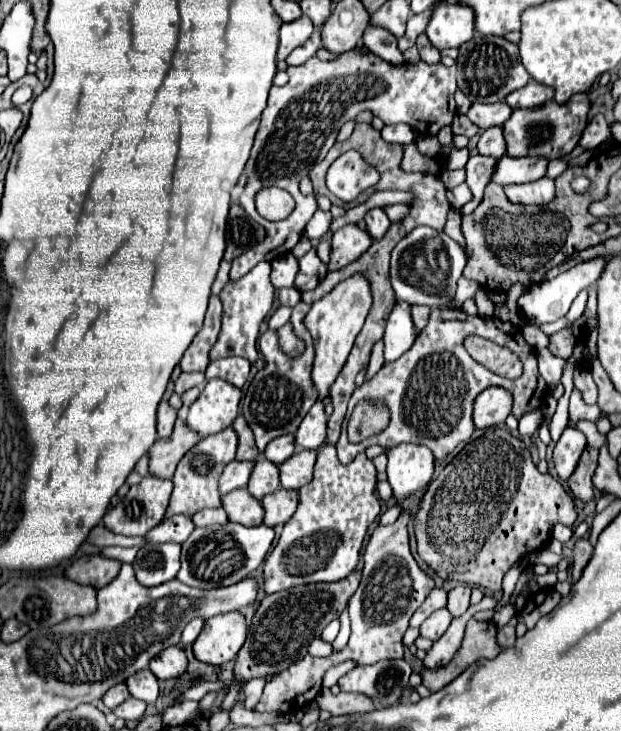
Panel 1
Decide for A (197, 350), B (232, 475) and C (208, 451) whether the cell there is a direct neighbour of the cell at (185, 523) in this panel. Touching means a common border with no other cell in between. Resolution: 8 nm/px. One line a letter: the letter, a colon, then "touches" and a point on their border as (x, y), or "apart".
A: apart
B: apart
C: touches (178, 514)

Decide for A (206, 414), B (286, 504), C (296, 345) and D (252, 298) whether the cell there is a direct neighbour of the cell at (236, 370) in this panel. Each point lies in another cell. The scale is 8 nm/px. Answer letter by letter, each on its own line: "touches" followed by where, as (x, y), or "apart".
A: touches (224, 380)
B: apart
C: apart
D: touches (231, 356)

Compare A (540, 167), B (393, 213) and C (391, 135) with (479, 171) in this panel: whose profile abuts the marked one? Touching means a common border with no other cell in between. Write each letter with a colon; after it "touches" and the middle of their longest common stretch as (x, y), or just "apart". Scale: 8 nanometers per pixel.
A: touches (492, 171)
B: apart
C: apart

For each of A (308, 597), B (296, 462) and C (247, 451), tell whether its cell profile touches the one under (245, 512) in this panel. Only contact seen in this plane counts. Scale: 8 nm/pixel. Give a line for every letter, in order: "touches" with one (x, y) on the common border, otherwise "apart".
A: apart
B: apart
C: apart

